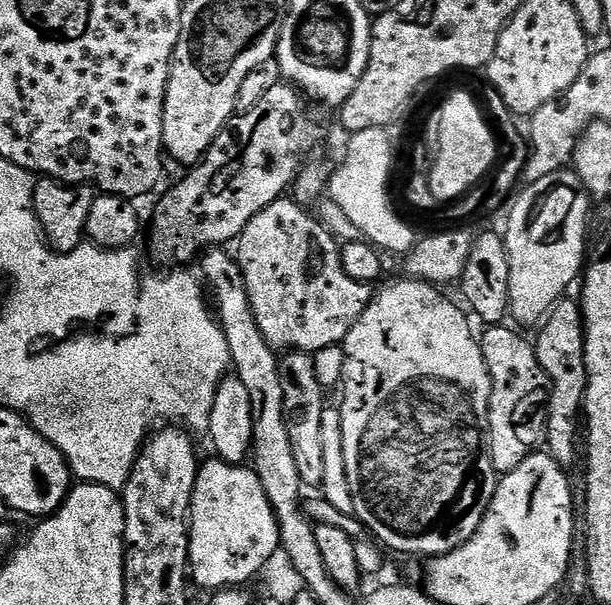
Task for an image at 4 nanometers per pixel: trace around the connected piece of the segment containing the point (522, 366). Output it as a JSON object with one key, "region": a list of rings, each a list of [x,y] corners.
{"region":[[[488,325],[478,342],[486,369],[490,373],[492,392],[486,428],[486,451],[490,465],[498,473],[518,469],[533,453],[545,446],[548,437],[548,402],[551,386],[546,369],[536,356],[536,348],[515,331],[515,326]]]}

